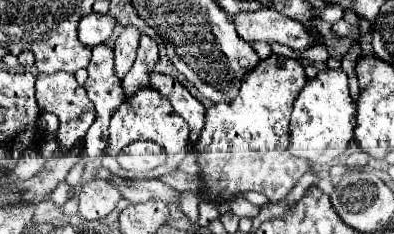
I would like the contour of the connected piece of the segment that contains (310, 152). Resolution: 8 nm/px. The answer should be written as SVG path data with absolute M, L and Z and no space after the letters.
M321 69L301 89L291 117L289 149L295 157L303 157L311 163L323 165L343 155L353 139L355 127L355 105L349 97L347 73L341 69Z

